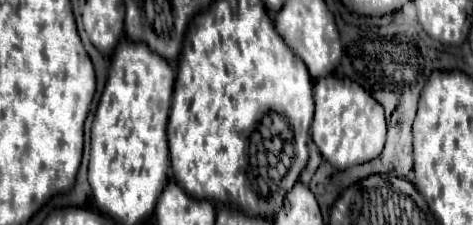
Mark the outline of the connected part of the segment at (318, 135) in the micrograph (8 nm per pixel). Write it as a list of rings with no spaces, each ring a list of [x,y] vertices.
[[[329,75],[317,79],[313,91],[315,117],[311,125],[311,137],[327,163],[339,171],[345,171],[353,165],[375,159],[375,155],[381,155],[387,133],[383,107],[361,85],[351,79]]]

